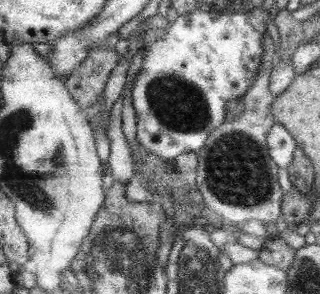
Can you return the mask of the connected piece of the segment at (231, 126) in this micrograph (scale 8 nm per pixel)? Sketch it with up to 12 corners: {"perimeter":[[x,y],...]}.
{"perimeter":[[273,38],[244,113],[197,153],[197,188],[223,222],[281,216],[268,134]]}

